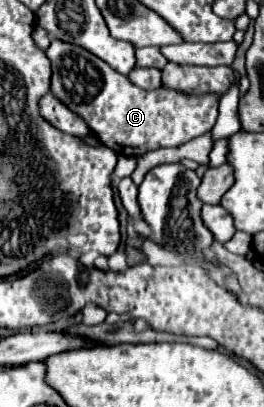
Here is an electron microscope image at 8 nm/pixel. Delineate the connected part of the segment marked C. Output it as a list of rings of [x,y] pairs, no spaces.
[[[57,39],[51,41],[47,55],[53,67],[51,93],[79,113],[99,141],[117,155],[139,157],[153,149],[183,145],[193,137],[201,137],[201,133],[209,133],[217,121],[221,99],[217,93],[203,93],[197,97],[165,87],[149,91],[137,89],[137,85],[131,85],[125,75],[111,69],[97,55]]]

